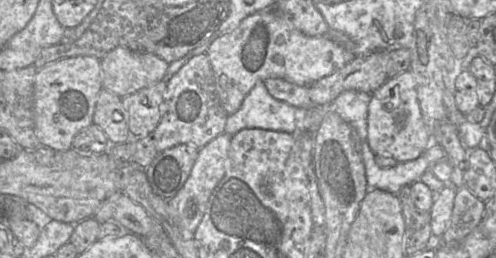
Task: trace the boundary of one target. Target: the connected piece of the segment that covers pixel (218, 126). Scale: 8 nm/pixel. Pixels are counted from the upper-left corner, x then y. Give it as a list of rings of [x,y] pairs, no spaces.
[[[206,53],[191,57],[166,83],[161,117],[151,136],[157,152],[179,144],[201,148],[224,132],[228,114],[219,101]]]

